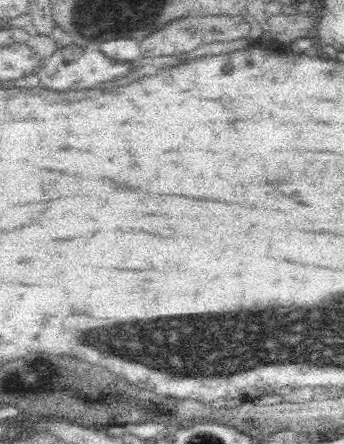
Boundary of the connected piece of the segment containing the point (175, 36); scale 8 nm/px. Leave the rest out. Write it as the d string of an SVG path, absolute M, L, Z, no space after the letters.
M190 14L190 16L174 16L168 24L164 24L162 28L154 30L154 34L150 38L142 38L140 40L141 51L143 56L162 57L169 61L175 59L181 54L188 54L204 44L212 44L212 42L236 42L236 40L244 40L249 38L250 26L248 20L242 19L240 15L224 15L212 14L212 16L202 16L202 14Z

